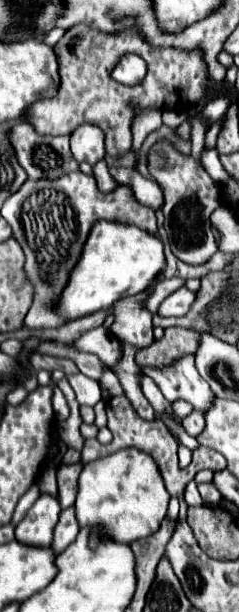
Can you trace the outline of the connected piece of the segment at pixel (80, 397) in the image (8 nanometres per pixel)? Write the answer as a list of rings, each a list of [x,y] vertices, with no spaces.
[[[77,373],[77,375],[71,375],[69,377],[69,383],[75,391],[75,397],[77,397],[77,403],[79,405],[89,405],[93,407],[95,403],[101,401],[101,389],[99,389],[99,383],[89,379],[87,375],[83,373]]]

